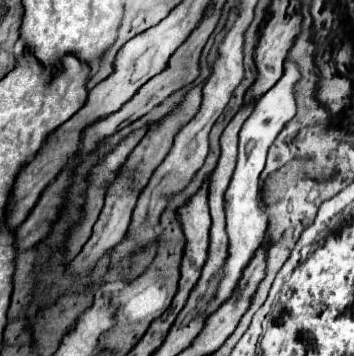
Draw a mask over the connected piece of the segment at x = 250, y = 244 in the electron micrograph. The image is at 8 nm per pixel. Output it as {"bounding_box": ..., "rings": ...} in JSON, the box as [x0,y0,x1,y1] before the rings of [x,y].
{"bounding_box":[205,61,299,317],"rings":[[[287,61],[285,63],[285,73],[283,77],[259,99],[259,103],[255,105],[253,113],[249,115],[249,119],[243,123],[243,129],[239,131],[239,157],[237,157],[237,167],[235,173],[231,177],[231,183],[225,191],[225,217],[227,217],[227,237],[229,237],[229,255],[225,259],[223,265],[223,279],[217,285],[217,291],[213,295],[213,299],[209,301],[207,309],[205,309],[205,317],[213,315],[231,295],[233,289],[237,287],[245,267],[249,265],[249,261],[253,259],[255,251],[259,249],[263,237],[265,237],[265,229],[267,229],[267,215],[259,205],[259,175],[265,167],[265,157],[267,151],[271,147],[271,143],[275,141],[275,137],[279,135],[279,131],[283,129],[283,125],[295,115],[295,97],[293,97],[293,85],[299,81],[299,69],[295,63]]]}

